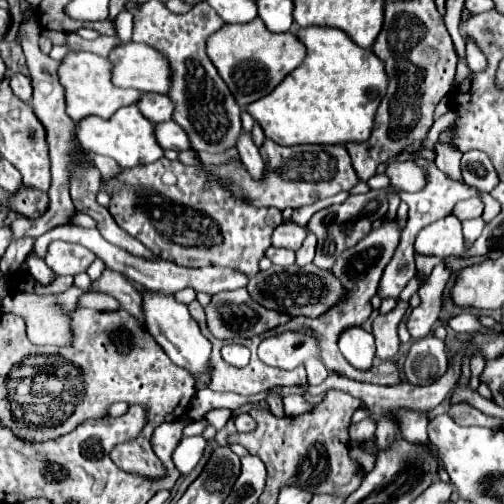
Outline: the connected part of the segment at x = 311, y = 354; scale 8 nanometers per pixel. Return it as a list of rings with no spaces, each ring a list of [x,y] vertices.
[[[295,332],[271,336],[263,340],[259,346],[259,358],[267,365],[293,370],[295,366],[303,364],[311,386],[321,384],[329,374],[329,370],[323,366],[317,354],[317,342],[311,336]]]

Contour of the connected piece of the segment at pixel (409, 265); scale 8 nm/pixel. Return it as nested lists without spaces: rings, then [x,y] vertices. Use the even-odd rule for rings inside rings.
[[[395,254],[391,262],[387,264],[381,282],[379,282],[379,296],[385,298],[397,298],[403,286],[417,274],[413,254]]]

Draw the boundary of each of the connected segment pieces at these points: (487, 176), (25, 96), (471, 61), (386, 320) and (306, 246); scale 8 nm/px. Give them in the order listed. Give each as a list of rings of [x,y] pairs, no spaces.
[[[469,150],[463,154],[461,174],[463,174],[463,182],[467,186],[473,186],[483,192],[493,190],[499,184],[499,178],[497,178],[497,172],[495,172],[491,160],[487,158],[485,152],[479,152],[479,150]]]
[[[11,74],[11,90],[13,90],[13,94],[15,94],[19,100],[29,102],[29,100],[31,100],[31,80],[29,80],[29,76]]]
[[[467,42],[467,66],[475,74],[485,70],[485,66],[487,66],[487,58],[485,58],[485,54],[481,52],[481,48],[475,42]]]
[[[399,300],[397,306],[385,315],[378,315],[373,320],[373,336],[375,336],[376,356],[381,360],[394,358],[399,352],[400,340],[398,337],[398,326],[407,312],[409,304]]]
[[[307,230],[307,238],[305,238],[303,246],[297,250],[297,266],[311,264],[313,254],[315,254],[315,244],[317,244],[317,238],[313,238],[313,232]]]

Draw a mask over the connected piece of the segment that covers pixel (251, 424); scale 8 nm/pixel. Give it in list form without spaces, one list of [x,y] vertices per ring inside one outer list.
[[[248,413],[236,416],[234,423],[239,432],[250,432],[256,427],[256,422]]]

